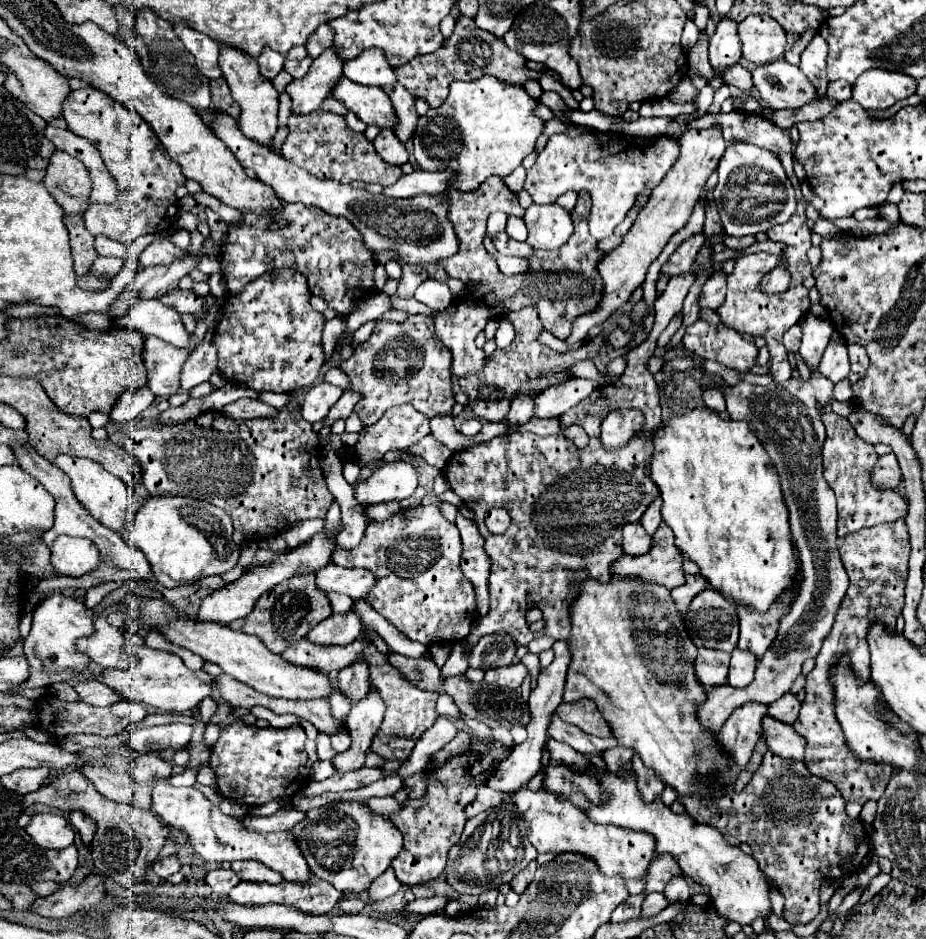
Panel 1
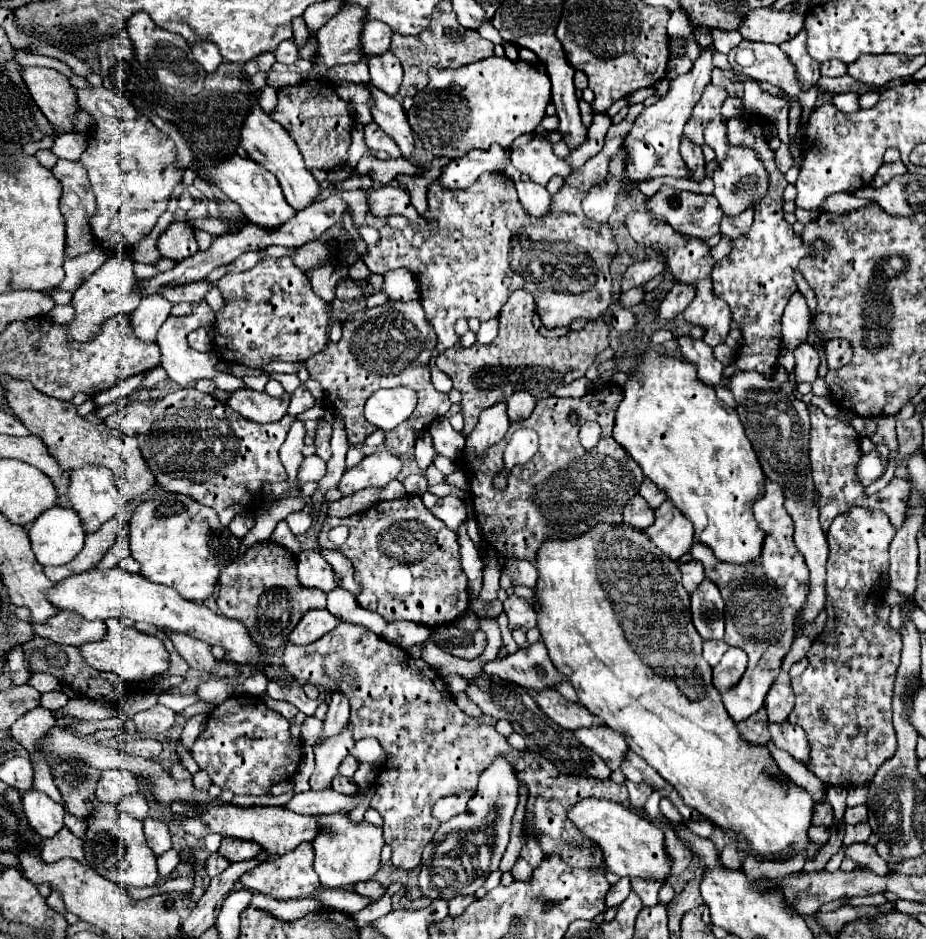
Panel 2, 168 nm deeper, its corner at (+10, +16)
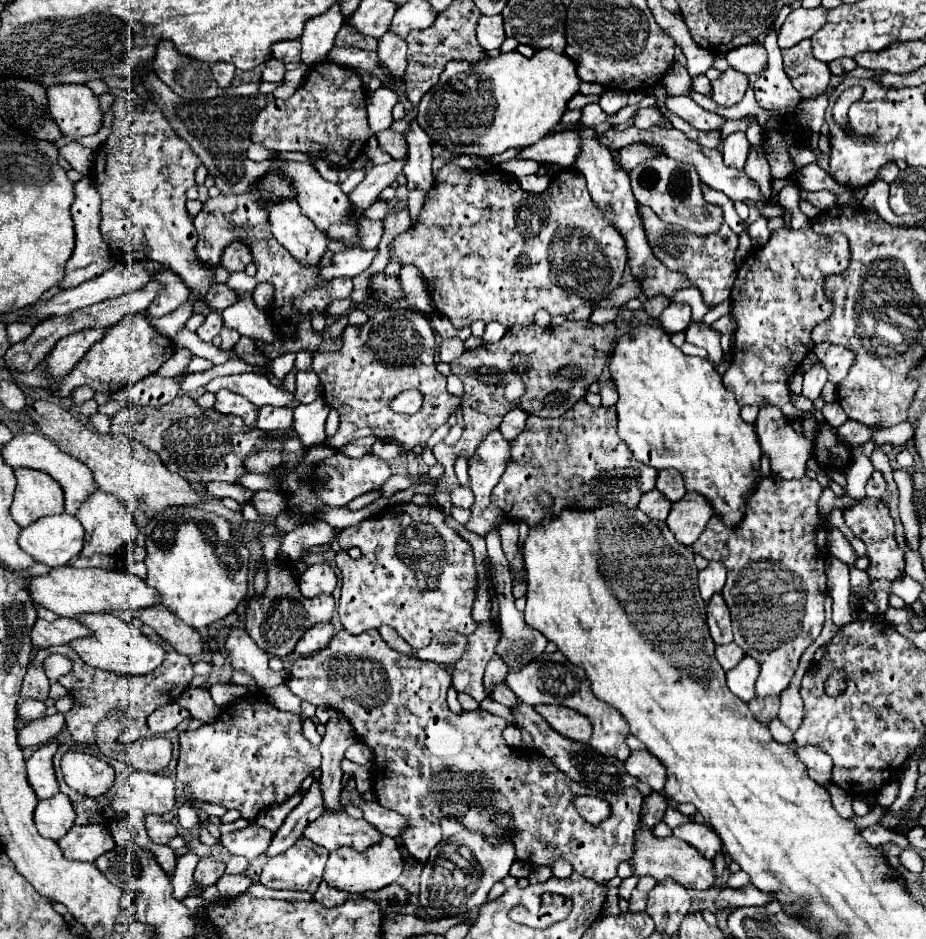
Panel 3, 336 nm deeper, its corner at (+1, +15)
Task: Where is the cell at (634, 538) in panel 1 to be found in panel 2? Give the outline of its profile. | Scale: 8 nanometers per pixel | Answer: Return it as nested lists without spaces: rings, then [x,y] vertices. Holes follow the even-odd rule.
[[[634,496],[622,508],[622,522],[634,530],[646,530],[654,522],[654,510],[650,510],[648,504],[640,500],[640,496]]]

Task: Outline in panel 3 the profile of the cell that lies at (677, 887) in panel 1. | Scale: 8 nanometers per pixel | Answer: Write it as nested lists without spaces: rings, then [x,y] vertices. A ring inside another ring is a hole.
[[[635,889],[629,897],[629,911],[631,913],[639,913],[639,911],[645,911],[645,901],[647,901],[647,893]]]

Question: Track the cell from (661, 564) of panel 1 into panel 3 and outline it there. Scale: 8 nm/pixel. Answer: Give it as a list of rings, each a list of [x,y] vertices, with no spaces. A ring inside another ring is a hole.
[[[687,491],[683,499],[673,503],[671,513],[667,517],[667,525],[675,533],[679,543],[691,547],[695,543],[695,537],[699,537],[699,533],[705,529],[707,521],[713,515],[715,511],[703,495]]]

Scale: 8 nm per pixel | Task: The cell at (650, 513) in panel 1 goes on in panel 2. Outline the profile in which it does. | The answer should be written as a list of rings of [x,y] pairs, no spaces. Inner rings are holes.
[[[644,478],[644,482],[640,484],[640,492],[638,492],[646,502],[648,502],[648,506],[652,508],[652,510],[656,510],[666,498],[662,496],[662,492],[658,492],[658,488],[654,488],[654,482],[652,480],[648,480],[648,478]]]

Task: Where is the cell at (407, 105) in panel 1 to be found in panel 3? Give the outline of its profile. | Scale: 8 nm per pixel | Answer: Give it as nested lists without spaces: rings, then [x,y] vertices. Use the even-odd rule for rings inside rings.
[[[391,31],[385,33],[385,35],[379,39],[377,55],[379,55],[381,63],[387,67],[387,71],[391,73],[391,79],[393,79],[393,81],[403,79],[403,69],[407,69],[405,49],[407,49],[405,39],[401,39],[399,35],[395,35],[395,33],[391,33]]]

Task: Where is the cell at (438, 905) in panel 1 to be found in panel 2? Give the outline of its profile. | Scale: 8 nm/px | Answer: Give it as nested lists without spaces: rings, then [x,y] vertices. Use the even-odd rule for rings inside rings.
[[[326,888],[320,894],[320,902],[326,904],[326,908],[330,908],[330,910],[340,910],[340,912],[346,912],[346,914],[354,914],[354,912],[366,908],[372,900],[366,898],[366,896],[360,896],[352,890]]]

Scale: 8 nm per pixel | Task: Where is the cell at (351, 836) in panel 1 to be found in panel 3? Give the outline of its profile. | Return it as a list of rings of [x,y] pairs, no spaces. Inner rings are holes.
[[[383,837],[383,841],[379,845],[373,845],[369,851],[358,852],[352,847],[343,846],[329,853],[323,879],[327,881],[327,885],[335,889],[363,895],[367,891],[379,891],[395,883],[403,867],[405,867],[405,861],[403,861],[397,841],[391,837]]]

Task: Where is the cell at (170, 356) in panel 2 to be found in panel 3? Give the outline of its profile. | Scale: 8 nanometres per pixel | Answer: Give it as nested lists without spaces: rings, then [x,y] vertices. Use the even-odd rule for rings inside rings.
[[[241,373],[241,375],[229,375],[229,377],[217,377],[205,385],[207,392],[217,393],[219,389],[227,387],[233,393],[239,393],[243,397],[247,397],[253,405],[257,407],[265,407],[265,405],[273,405],[273,407],[287,407],[287,409],[295,409],[297,405],[301,405],[293,393],[289,393],[287,389],[269,383],[267,377],[259,375],[259,373]]]

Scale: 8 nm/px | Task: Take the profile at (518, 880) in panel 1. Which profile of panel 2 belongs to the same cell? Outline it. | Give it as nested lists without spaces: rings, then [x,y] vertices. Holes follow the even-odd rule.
[[[518,858],[516,864],[514,864],[514,868],[510,870],[510,874],[514,876],[514,880],[530,880],[532,866],[524,858]]]

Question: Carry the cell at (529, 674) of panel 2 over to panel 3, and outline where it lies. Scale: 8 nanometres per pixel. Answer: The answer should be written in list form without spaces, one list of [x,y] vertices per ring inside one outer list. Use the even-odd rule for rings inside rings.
[[[543,653],[537,661],[525,665],[519,673],[507,675],[507,685],[511,691],[527,705],[539,705],[539,703],[549,703],[549,705],[563,705],[569,707],[585,717],[589,717],[593,725],[593,735],[589,739],[589,745],[601,753],[601,755],[611,755],[619,761],[627,761],[631,755],[631,749],[627,747],[627,737],[629,737],[629,725],[625,717],[605,701],[599,701],[593,691],[591,691],[591,681],[587,679],[585,671],[579,665],[573,665],[563,653]]]

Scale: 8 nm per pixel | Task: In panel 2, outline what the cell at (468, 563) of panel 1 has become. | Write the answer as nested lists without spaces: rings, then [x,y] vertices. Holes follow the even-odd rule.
[[[424,492],[422,500],[424,500],[426,508],[430,508],[430,512],[434,512],[434,516],[438,516],[452,532],[458,532],[460,524],[466,520],[466,506],[456,496],[442,496],[440,498],[430,492]]]

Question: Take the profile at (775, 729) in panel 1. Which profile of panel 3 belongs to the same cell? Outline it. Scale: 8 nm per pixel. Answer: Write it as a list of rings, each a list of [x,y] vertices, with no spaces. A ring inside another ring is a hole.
[[[797,747],[797,755],[807,765],[809,777],[813,781],[817,781],[819,785],[831,783],[833,761],[831,761],[831,757],[827,757],[827,753],[823,753],[821,749],[815,749],[815,747],[803,747],[803,749]]]

